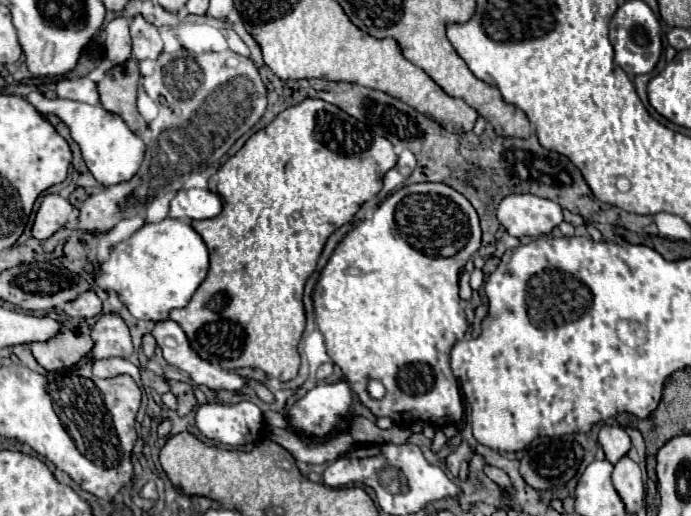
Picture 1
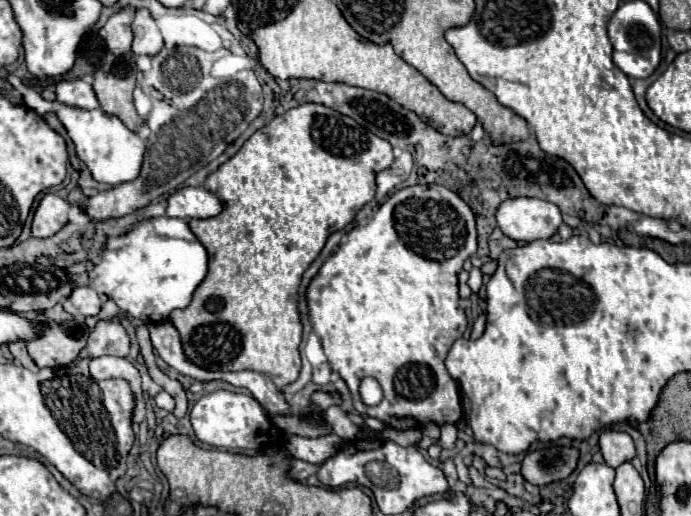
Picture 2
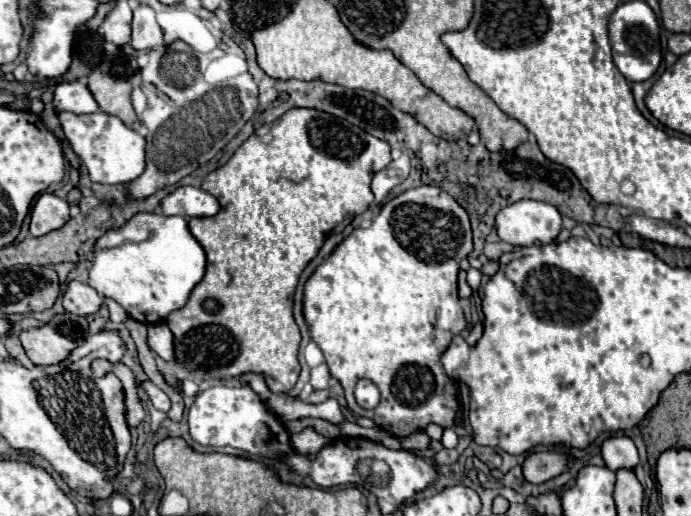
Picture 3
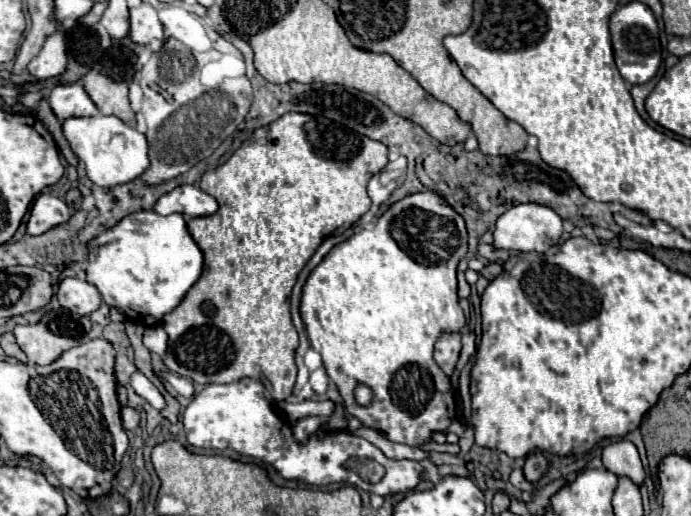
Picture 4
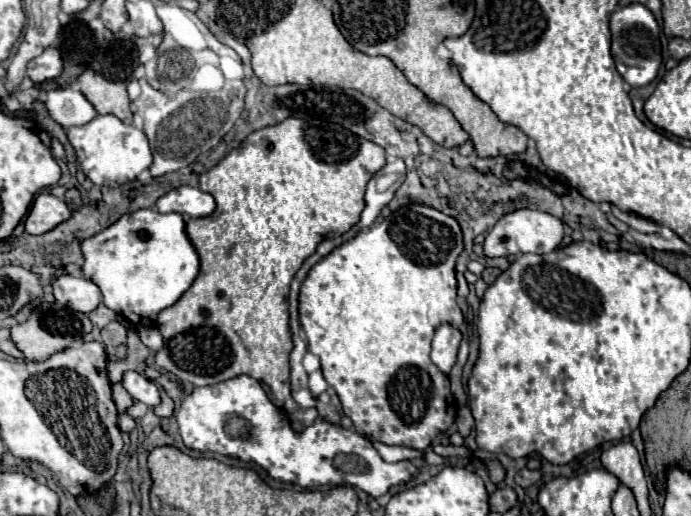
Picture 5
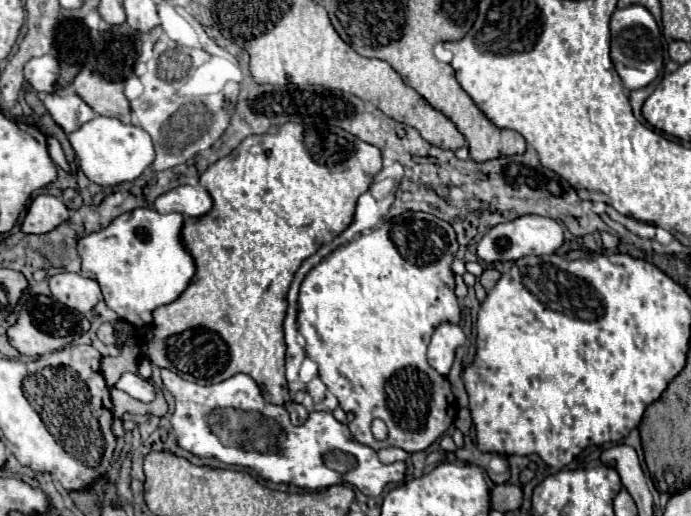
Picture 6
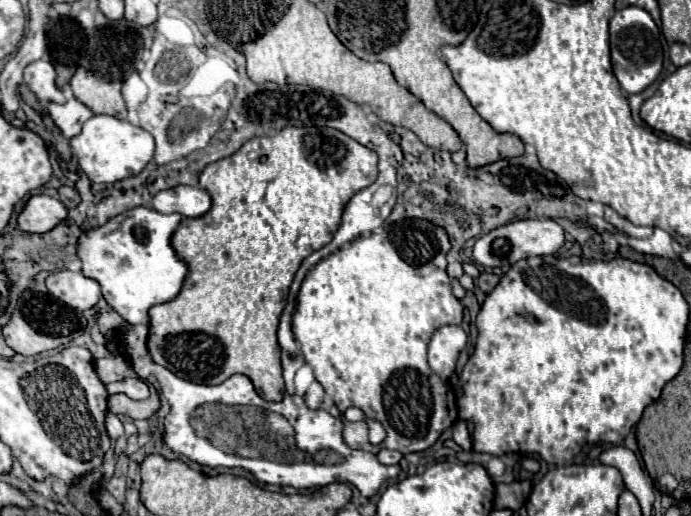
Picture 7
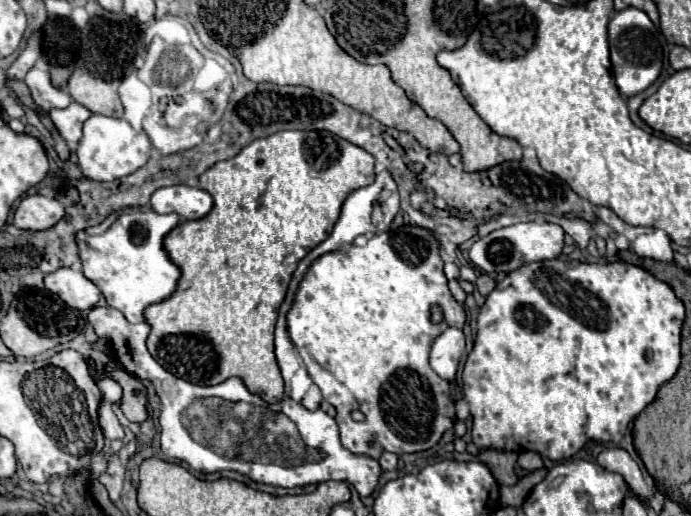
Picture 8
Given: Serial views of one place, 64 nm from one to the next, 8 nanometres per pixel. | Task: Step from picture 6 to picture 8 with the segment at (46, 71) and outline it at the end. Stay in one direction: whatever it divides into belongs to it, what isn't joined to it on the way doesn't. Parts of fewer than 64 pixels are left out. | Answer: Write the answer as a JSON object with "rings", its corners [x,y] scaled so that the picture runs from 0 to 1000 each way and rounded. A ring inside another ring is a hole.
{"rings":[[[49,128],[38,143],[35,159],[43,171],[46,194],[52,198],[52,205],[58,205],[67,217],[72,217],[78,209],[96,209],[104,198],[104,190],[98,182],[93,182],[90,174],[84,174],[84,171],[75,167],[69,136],[61,132],[61,128]]]}

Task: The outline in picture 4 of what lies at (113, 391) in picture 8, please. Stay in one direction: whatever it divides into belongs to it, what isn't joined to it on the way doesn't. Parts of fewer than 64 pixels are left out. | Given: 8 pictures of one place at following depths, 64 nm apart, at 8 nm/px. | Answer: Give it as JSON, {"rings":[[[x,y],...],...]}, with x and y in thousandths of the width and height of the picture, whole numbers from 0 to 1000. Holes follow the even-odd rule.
{"rings":[[[194,721],[191,729],[188,729],[188,748],[191,748],[191,756],[203,767],[203,771],[208,771],[214,783],[220,783],[226,795],[234,795],[237,787],[240,787],[240,779],[237,779],[237,771],[234,771],[234,764],[229,760],[229,752],[211,733],[211,729],[205,729],[205,721]]]}

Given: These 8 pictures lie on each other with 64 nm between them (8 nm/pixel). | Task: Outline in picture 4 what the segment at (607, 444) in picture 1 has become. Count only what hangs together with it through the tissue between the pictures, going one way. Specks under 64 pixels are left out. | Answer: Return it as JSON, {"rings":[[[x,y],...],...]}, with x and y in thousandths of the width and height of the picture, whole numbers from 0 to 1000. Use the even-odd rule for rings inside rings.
{"rings":[[[897,853],[874,868],[871,876],[871,895],[877,911],[889,915],[891,922],[903,922],[915,930],[920,942],[929,942],[933,928],[933,913],[923,884],[923,872],[915,857]]]}

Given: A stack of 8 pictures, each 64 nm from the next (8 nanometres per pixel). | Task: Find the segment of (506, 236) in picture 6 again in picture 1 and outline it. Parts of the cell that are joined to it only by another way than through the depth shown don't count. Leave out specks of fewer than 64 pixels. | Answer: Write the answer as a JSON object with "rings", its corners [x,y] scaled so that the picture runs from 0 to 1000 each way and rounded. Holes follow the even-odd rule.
{"rings":[[[738,376],[721,399],[721,430],[738,457],[787,457],[813,430],[813,403],[773,376]]]}

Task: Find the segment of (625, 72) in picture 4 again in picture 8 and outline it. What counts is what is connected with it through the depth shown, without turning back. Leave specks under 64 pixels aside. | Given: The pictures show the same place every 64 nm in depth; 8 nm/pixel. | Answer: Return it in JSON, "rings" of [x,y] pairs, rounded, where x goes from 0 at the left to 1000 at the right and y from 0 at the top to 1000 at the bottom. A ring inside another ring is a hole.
{"rings":[[[903,16],[891,23],[880,47],[880,85],[883,85],[883,120],[891,167],[897,182],[906,190],[920,186],[935,174],[958,136],[958,93],[955,93],[955,62],[941,43],[935,23],[923,16]]]}

